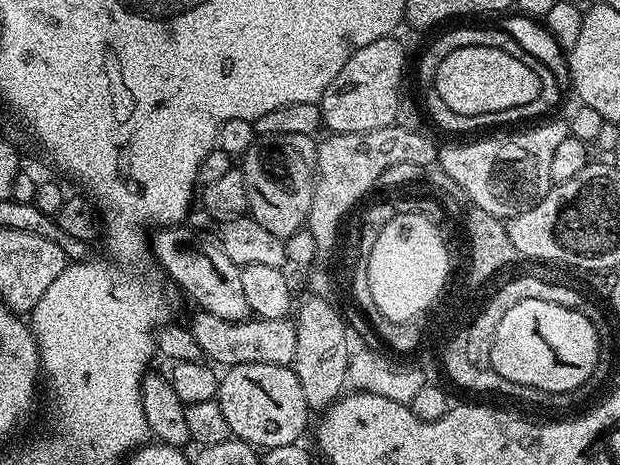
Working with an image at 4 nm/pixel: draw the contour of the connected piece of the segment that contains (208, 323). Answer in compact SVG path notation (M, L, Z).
M203 310L196 314L192 321L189 321L191 334L200 344L204 356L214 364L230 367L247 362L267 362L274 365L291 365L294 362L297 331L292 318L265 320L251 317L246 321L231 321L209 315Z

